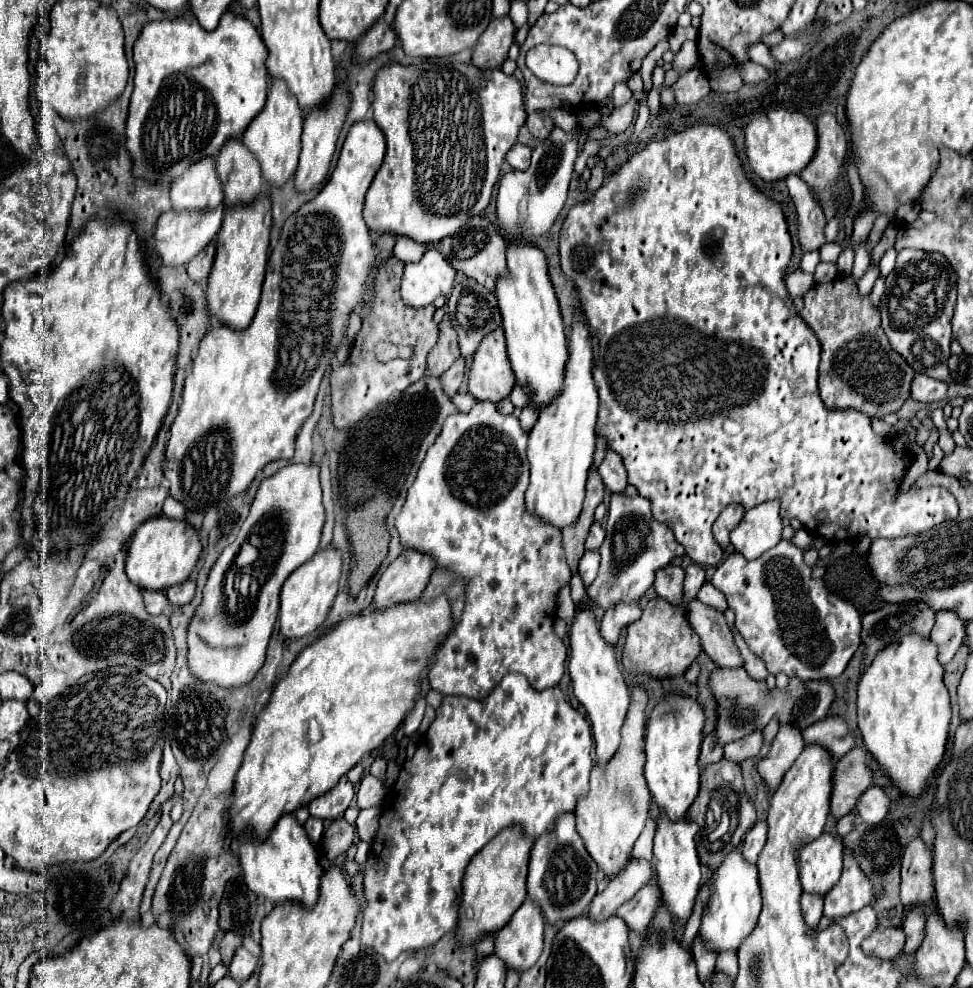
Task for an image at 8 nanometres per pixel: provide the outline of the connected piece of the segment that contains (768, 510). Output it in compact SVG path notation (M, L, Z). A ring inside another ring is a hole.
M766 501L742 517L742 521L736 525L736 529L730 533L732 545L738 553L742 553L746 559L756 559L764 551L778 545L782 539L782 519L780 519L780 503L778 501Z

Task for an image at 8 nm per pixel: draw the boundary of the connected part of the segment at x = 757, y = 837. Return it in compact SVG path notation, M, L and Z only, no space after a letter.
M758 821L744 837L742 841L742 851L744 851L744 857L746 861L752 861L756 863L762 847L766 845L766 833L768 833L768 825L766 821Z

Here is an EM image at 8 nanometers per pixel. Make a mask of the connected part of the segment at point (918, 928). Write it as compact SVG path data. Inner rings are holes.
M912 909L904 923L902 923L902 929L906 933L906 943L904 943L904 953L906 955L912 955L912 951L918 949L918 943L920 939L924 937L924 911L922 909Z

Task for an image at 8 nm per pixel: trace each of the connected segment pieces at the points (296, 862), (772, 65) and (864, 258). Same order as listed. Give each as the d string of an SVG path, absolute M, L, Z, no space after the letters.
M284 815L278 825L272 829L264 843L252 841L248 835L240 837L240 865L244 869L244 881L248 889L256 895L266 897L272 903L298 901L306 909L312 909L320 893L320 877L324 873L316 847L304 833L304 827L296 821L294 815Z
M754 43L748 47L748 57L754 61L754 63L760 63L764 65L766 69L770 71L776 71L781 67L781 63L774 61L772 55L770 55L768 45L764 43Z
M860 243L860 245L856 247L856 259L854 259L854 269L852 269L852 279L854 279L854 283L858 283L858 279L866 273L868 265L870 265L870 253L868 253L868 249L866 249L866 243Z

